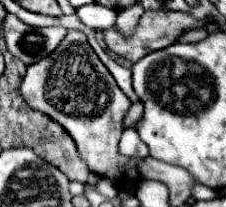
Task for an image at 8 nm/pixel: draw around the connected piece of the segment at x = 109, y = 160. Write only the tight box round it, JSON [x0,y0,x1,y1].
[19,30,139,190]

